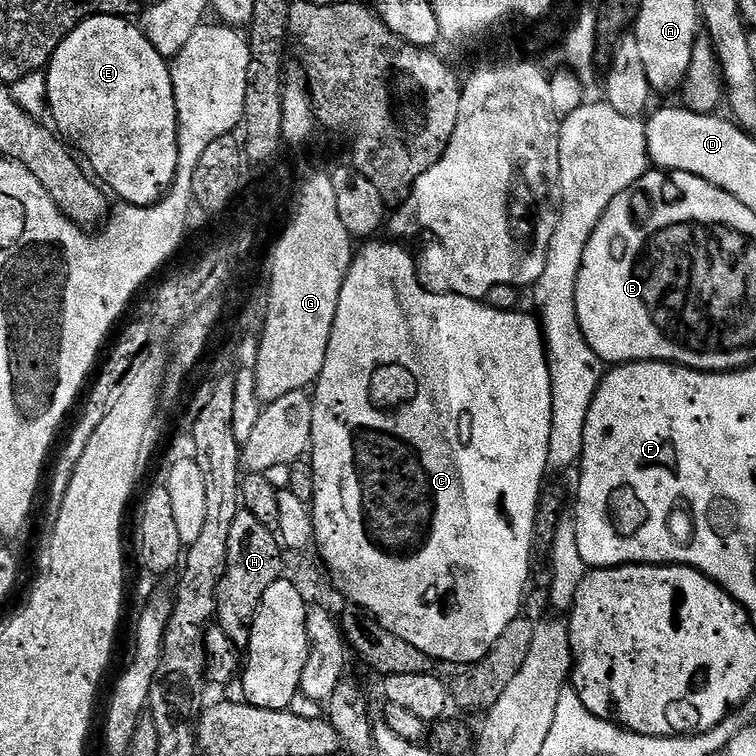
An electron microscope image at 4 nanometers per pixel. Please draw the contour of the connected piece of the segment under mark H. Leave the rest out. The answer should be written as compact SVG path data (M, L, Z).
M240 511L234 518L234 527L230 529L230 542L226 546L226 570L222 574L222 582L216 595L215 623L223 628L224 633L237 642L246 642L252 633L254 618L258 614L258 606L262 602L262 594L266 594L266 586L274 586L274 582L285 575L282 545L273 529L262 526L254 514Z

